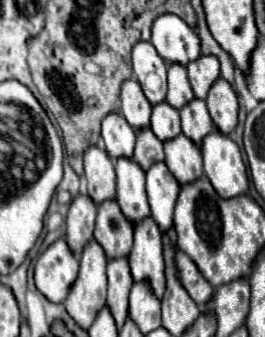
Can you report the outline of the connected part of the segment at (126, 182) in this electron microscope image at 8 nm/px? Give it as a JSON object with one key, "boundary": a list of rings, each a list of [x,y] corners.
{"boundary":[[[130,159],[116,161],[116,201],[132,225],[150,215],[144,171]]]}

